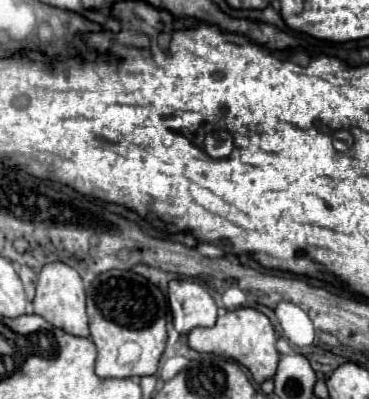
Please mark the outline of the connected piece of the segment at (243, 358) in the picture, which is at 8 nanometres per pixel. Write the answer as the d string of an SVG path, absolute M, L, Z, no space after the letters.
M240 307L234 311L226 311L218 317L214 327L196 327L186 337L188 337L188 345L194 351L214 353L218 357L234 359L236 363L244 365L252 373L252 379L256 383L264 383L266 379L272 379L276 373L276 367L278 367L278 361L280 361L280 353L276 349L278 335L276 335L270 319L256 309Z

